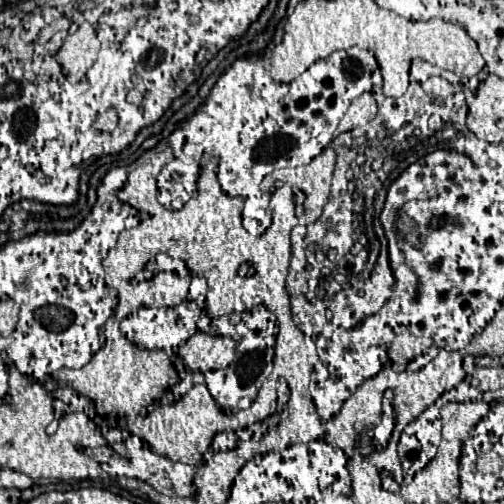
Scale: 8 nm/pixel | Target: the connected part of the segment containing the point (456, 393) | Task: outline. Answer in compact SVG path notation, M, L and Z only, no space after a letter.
M462 358L462 361L460 361L460 363L462 363L462 371L464 371L464 379L462 379L462 381L460 381L460 383L458 383L458 385L456 385L456 387L452 387L452 389L450 389L449 402L481 401L481 400L483 400L483 392L478 391L477 388L474 388L470 385L469 378L466 378L467 374L466 374L465 370L463 369L463 361L464 361L464 359Z

